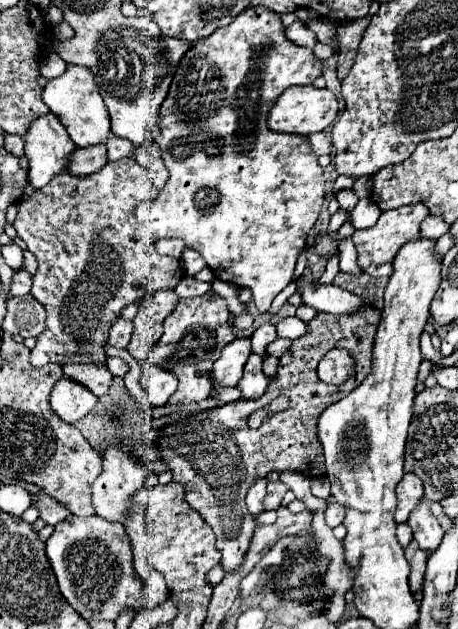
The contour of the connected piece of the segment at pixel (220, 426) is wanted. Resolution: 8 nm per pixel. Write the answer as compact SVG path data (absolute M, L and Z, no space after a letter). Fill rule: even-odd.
M362 308L354 316L350 314L318 314L308 322L308 334L294 340L292 348L280 358L278 378L270 382L268 390L258 400L238 400L208 412L200 412L184 422L174 422L160 430L158 450L162 460L170 466L174 482L180 482L186 490L186 502L210 524L216 534L216 548L222 552L224 574L230 574L242 566L248 552L256 520L246 508L248 486L256 478L264 478L270 470L304 472L310 478L324 476L324 454L318 440L316 422L326 406L338 402L352 392L370 370L370 350L376 326L380 322L380 310ZM334 348L346 348L356 360L356 374L342 386L324 384L316 376L316 362ZM284 394L290 406L274 416L266 418L258 430L248 428L252 412L270 404L276 396Z

